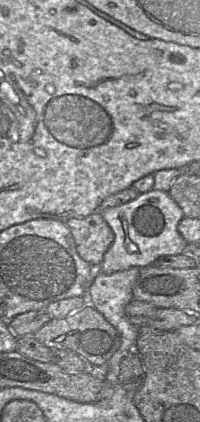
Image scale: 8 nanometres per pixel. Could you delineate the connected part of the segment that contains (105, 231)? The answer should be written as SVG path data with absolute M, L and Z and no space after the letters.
M101 212L84 218L71 218L65 223L72 233L80 257L93 267L99 267L114 241L114 232Z

